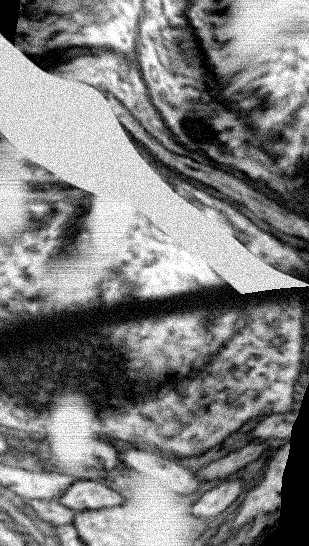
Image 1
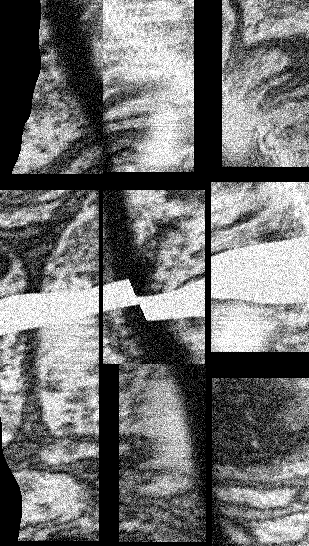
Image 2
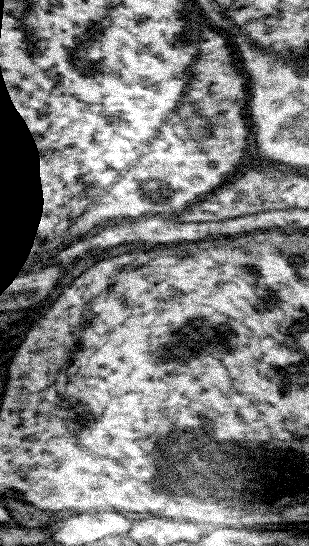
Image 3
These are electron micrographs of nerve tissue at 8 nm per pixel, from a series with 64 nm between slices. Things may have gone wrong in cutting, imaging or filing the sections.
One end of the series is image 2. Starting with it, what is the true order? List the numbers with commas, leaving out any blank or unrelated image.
2, 1, 3

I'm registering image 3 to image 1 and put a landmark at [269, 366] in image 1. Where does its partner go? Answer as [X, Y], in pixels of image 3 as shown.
[19, 450]

